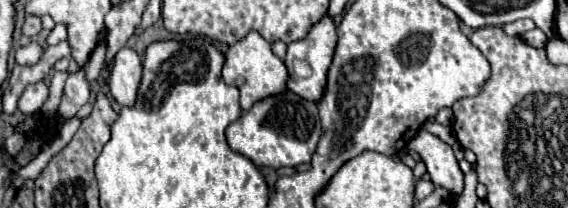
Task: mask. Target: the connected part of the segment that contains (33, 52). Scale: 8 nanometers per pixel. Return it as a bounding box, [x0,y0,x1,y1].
[16,41,42,65]

